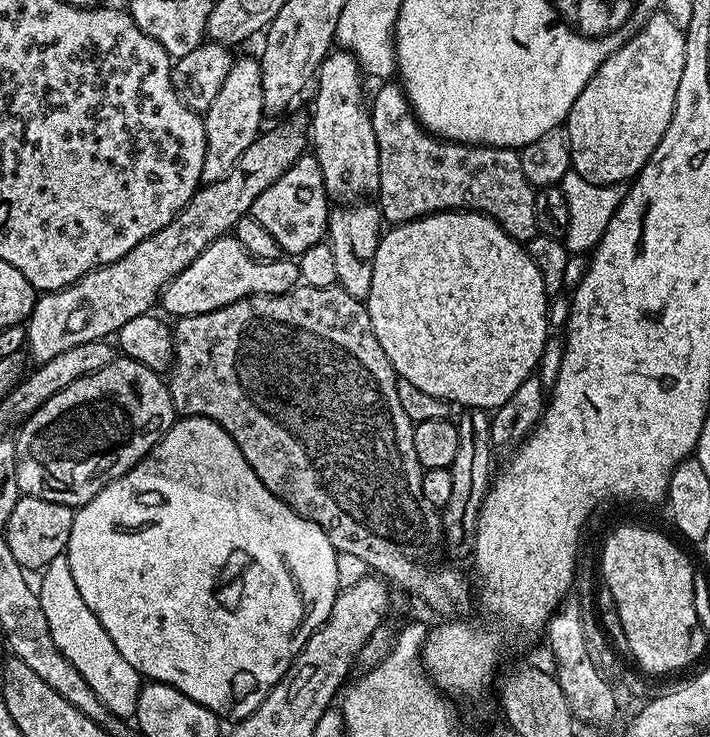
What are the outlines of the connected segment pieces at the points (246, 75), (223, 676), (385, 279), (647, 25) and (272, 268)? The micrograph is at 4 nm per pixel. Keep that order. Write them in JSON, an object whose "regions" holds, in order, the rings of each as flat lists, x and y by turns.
{"regions":[[[233,59,230,74,226,74,226,82,222,82,222,90,210,102,208,111,203,113,204,129,206,130,206,158,202,162,202,181,213,184,230,170,246,154,246,150,256,141,262,131,260,119,265,119,266,113,262,102,262,74,259,59]],[[205,416,177,419,172,429,126,475,110,482,97,496,90,498,90,502,75,509,75,513,74,530,70,530,70,542,66,549,70,574,74,574,74,582,86,606,94,610,102,626,106,626,106,634,114,638,118,654,122,654,122,658,126,658,126,662,130,662,130,666,134,666,141,677,157,684,174,686,186,694,186,698,194,698,194,702,206,706,206,710,225,721,245,720,266,698,266,694,270,694,302,646,306,646,309,638,326,622,336,595,341,590,337,551,330,538,326,538,322,526,298,515,289,504,277,498,265,486,262,478,254,474,250,462,242,458,242,450,238,450,234,438,230,438,230,434,226,434,226,430,222,430,216,420]],[[435,212,405,224,389,227,381,235,378,250,374,254,370,294,366,303,370,314,370,326,382,350,386,350,386,358,390,358,397,377,414,382,418,390,426,390,426,394,434,394,434,398,442,398,453,405,465,404,463,407,468,410,501,408,506,398,510,398,510,394,514,394,514,390,518,390,518,386,522,386,522,382,526,382,526,378,537,371,540,355,544,353,544,344,550,338,548,332,550,297,543,286,543,274,539,272,538,266,531,260,521,241,510,238,510,234,506,234,506,230,498,226,498,222,494,222,489,216,483,216,480,212]],[[661,10,651,16,624,47,608,57,608,61,592,75,590,82,586,82,582,94,578,94,566,121,568,145,572,155,571,171,582,174,582,178,595,184,623,185,639,176,654,150,658,150,662,134,666,134,670,126,685,66,685,29,676,26,667,13]],[[235,235,220,236,182,274,178,274,165,286,162,308,169,317,193,316,218,310,230,302,238,302,247,296,273,296,286,294,301,283,300,266,295,259,256,260,237,242]]]}

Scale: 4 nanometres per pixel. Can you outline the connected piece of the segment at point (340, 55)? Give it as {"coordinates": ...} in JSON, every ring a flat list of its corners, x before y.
{"coordinates":[[333,50,320,63,319,73,314,81,316,101,312,104,312,124,310,120,310,148,322,166,322,178,329,197,336,202,352,202,357,198,368,198,380,187,380,167,378,166,378,138,374,138,374,126,369,109,366,107,366,92,360,64,343,50]]}

